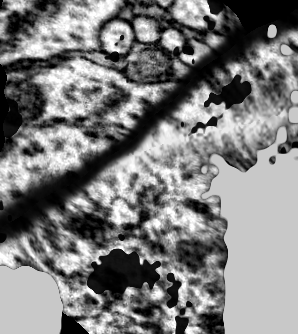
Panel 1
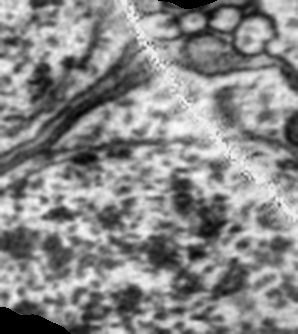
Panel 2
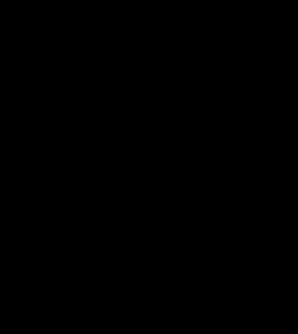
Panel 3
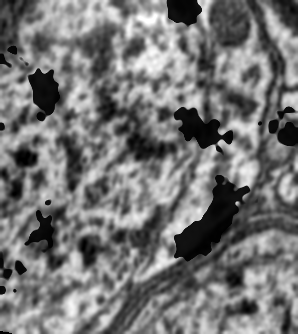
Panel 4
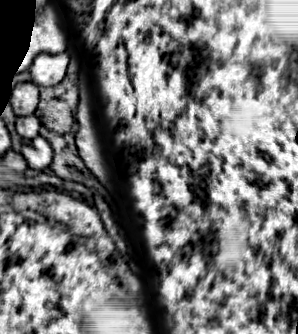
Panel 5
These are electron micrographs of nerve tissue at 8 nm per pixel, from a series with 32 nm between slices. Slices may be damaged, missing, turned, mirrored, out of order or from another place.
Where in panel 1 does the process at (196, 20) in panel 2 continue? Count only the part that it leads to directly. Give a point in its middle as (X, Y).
(171, 40)

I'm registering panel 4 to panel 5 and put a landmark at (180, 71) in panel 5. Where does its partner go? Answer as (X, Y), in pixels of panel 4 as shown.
(116, 58)

